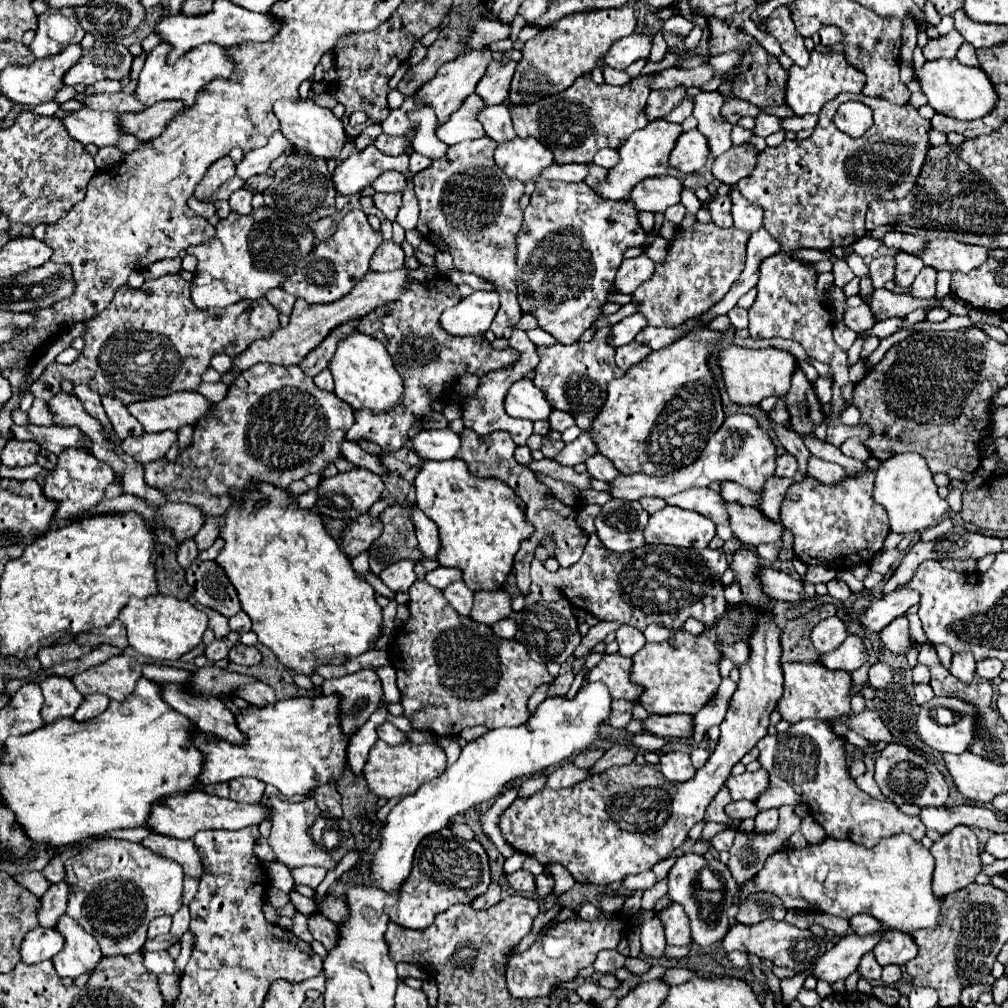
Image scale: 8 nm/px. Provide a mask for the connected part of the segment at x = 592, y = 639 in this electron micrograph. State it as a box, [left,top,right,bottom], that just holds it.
[574,622,618,656]

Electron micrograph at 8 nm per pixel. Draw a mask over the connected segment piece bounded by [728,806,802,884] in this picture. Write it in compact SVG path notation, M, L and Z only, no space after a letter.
M782 806L780 808L780 824L778 830L772 834L736 834L734 846L730 848L730 860L728 868L738 884L750 880L756 876L756 872L762 868L766 856L770 852L782 850L786 846L786 840L798 830L802 818L794 814L794 806Z

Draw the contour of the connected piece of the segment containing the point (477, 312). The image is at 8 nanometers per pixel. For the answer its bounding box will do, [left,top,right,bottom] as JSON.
[440,292,500,336]

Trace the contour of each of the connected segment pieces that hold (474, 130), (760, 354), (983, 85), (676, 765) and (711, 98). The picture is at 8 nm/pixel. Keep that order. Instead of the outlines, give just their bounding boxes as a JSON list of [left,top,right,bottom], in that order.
[[436,92,486,146],[718,346,798,404],[916,58,998,120],[660,752,696,782],[694,90,732,156]]

